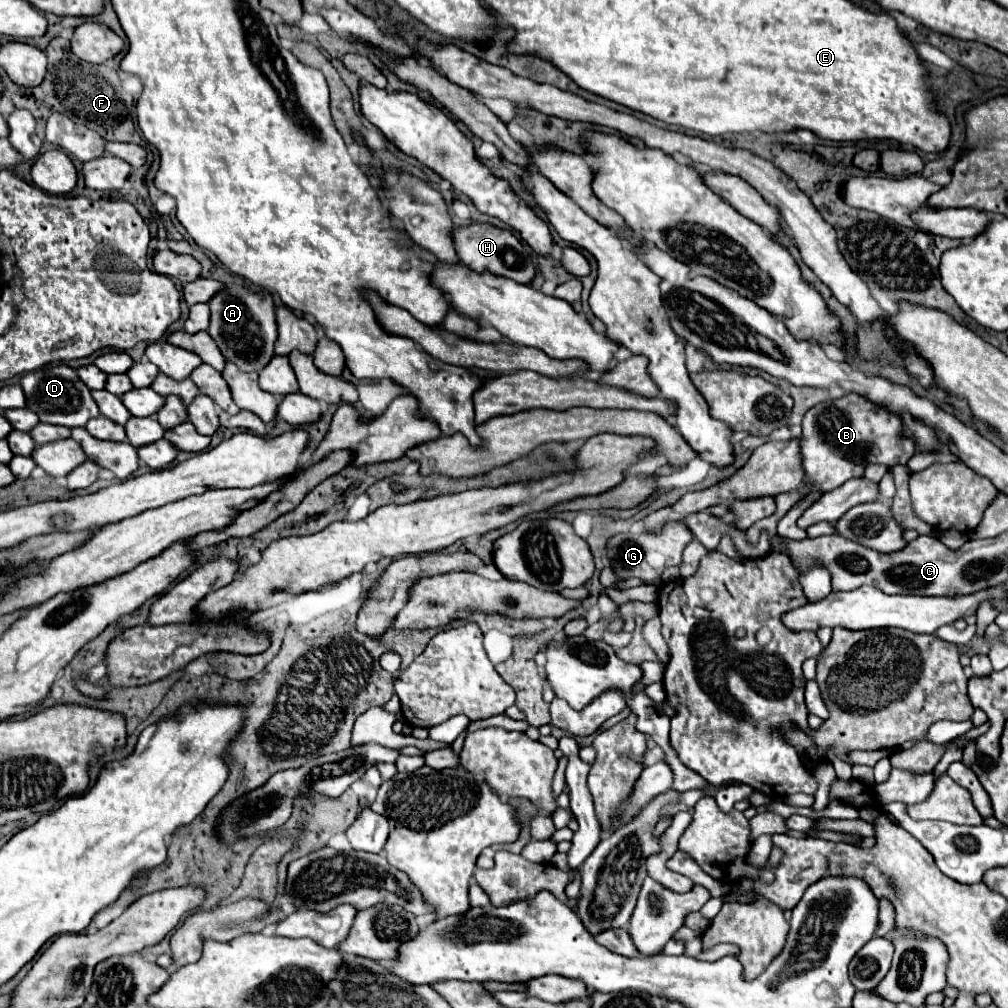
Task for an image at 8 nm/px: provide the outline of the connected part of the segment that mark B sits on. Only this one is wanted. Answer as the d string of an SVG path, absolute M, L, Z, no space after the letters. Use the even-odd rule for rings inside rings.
M850 393L840 399L822 401L806 411L802 421L802 453L806 477L814 481L814 489L826 493L852 477L862 477L866 463L882 463L886 467L906 463L916 453L916 441L904 437L898 415Z

